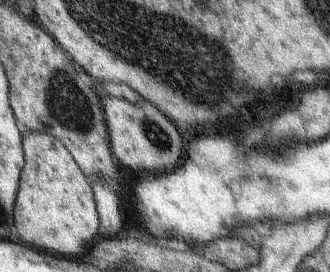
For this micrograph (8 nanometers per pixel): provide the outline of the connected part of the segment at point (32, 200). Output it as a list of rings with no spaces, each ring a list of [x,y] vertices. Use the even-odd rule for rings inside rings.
[[[32,132],[24,136],[24,154],[28,154],[28,162],[24,162],[24,186],[20,186],[20,198],[16,198],[16,232],[22,242],[28,242],[40,250],[48,250],[50,254],[62,256],[78,256],[96,236],[98,218],[90,184],[86,182],[80,166],[66,152],[63,143],[42,132]]]

